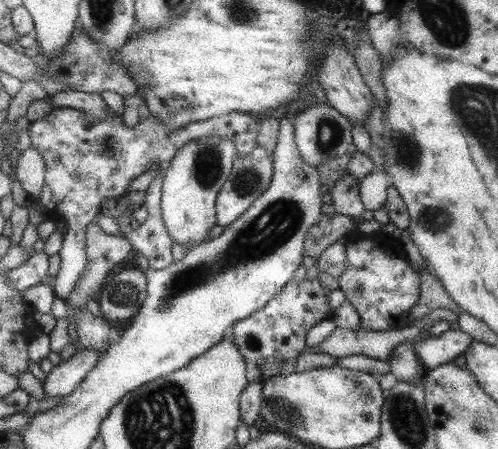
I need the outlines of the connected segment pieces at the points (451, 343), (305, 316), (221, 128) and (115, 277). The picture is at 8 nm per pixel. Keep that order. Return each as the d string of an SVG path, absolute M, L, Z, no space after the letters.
M448 330L446 333L440 334L440 336L429 335L428 338L420 340L419 343L413 345L413 351L426 370L431 372L440 365L454 362L455 358L462 353L466 353L475 341L466 331Z
M320 277L288 281L283 292L272 298L262 310L235 323L228 336L234 339L235 345L247 359L248 382L263 383L278 373L295 371L299 355L307 346L307 335L319 322L332 318L330 293L331 290L322 284Z
M78 108L54 109L48 116L33 122L29 127L32 145L44 155L48 167L46 189L35 200L45 206L47 217L66 219L70 231L60 254L62 267L54 286L57 296L67 302L89 269L91 258L88 232L90 225L96 223L102 214L104 203L126 196L130 183L145 174L150 168L149 164L162 164L164 170L168 169L170 161L174 160L175 154L187 142L212 135L234 140L238 156L246 156L258 145L259 126L255 116L232 112L200 122L190 122L180 130L168 132L167 126L159 118L154 118L144 110L140 122L128 128L123 116L112 108L109 108L105 120L95 122L88 122L88 114Z
M121 268L114 273L98 297L103 316L114 322L125 322L139 312L147 297L144 269Z

